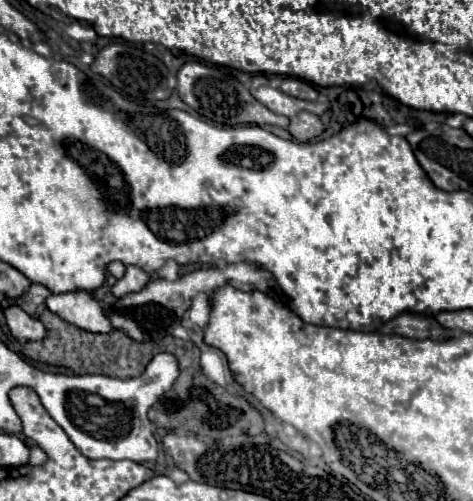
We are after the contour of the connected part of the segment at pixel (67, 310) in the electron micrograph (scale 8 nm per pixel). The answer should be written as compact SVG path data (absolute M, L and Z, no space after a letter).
M76 291L76 293L50 295L46 299L46 305L52 313L56 313L64 321L84 331L90 331L90 333L110 333L112 331L110 321L104 317L104 309L90 293Z

